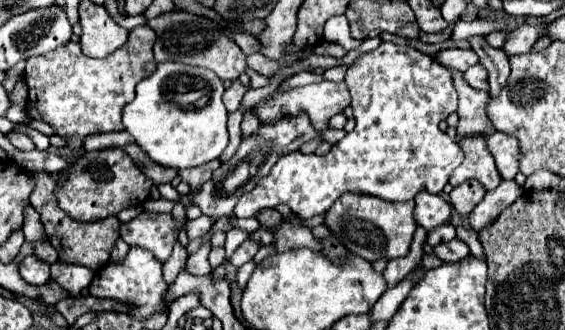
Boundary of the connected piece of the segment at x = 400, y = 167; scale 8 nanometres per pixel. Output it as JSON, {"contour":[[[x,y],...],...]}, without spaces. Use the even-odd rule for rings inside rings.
{"contour":[[[383,42],[379,48],[359,56],[353,66],[347,68],[345,82],[351,92],[351,108],[355,118],[355,128],[325,156],[291,152],[279,158],[271,174],[261,178],[257,186],[243,194],[233,210],[237,218],[255,216],[263,208],[275,208],[277,204],[287,204],[303,220],[317,214],[325,214],[333,202],[343,192],[377,196],[389,202],[413,200],[419,192],[441,194],[451,172],[463,162],[463,150],[455,140],[439,130],[439,122],[457,110],[457,90],[453,86],[451,72],[431,60],[431,56],[415,50],[413,46],[399,46],[393,42]]]}

